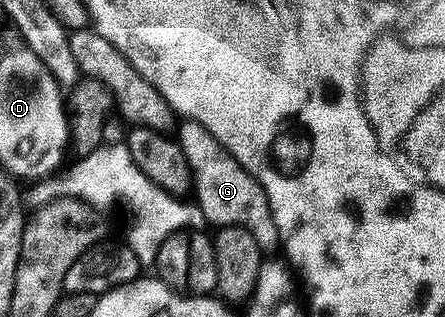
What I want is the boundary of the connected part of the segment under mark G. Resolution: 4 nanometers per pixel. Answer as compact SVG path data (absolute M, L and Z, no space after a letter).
M184 120L181 125L178 143L192 171L194 200L205 221L215 226L239 224L254 234L254 242L258 242L261 253L275 253L272 251L281 247L280 235L260 183L220 145L206 126L193 120Z

